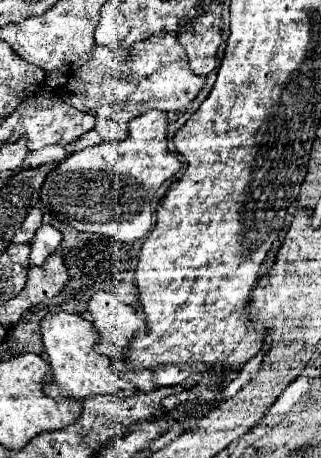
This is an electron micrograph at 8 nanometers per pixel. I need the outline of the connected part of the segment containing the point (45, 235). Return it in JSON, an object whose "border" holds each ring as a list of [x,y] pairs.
{"border":[[[41,226],[37,232],[35,232],[35,240],[31,244],[31,256],[29,256],[29,264],[31,266],[41,266],[47,256],[61,244],[63,240],[63,234],[53,228],[53,226]]]}

